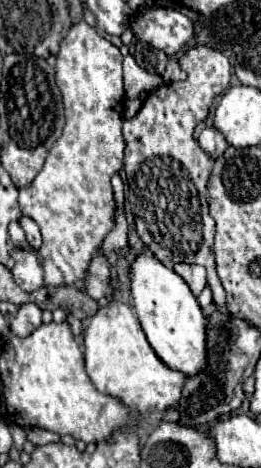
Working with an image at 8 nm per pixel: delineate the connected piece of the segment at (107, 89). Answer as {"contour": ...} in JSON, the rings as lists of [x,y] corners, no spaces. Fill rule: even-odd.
{"contour":[[[85,21],[75,23],[57,53],[55,63],[55,83],[61,89],[65,105],[65,127],[61,137],[51,147],[41,173],[27,185],[19,189],[19,205],[27,217],[31,217],[43,235],[43,245],[37,249],[39,261],[45,271],[45,285],[73,285],[83,281],[91,257],[101,249],[105,235],[115,225],[115,199],[111,191],[111,177],[123,167],[123,151],[127,143],[123,141],[123,55],[119,47],[93,31]]]}

